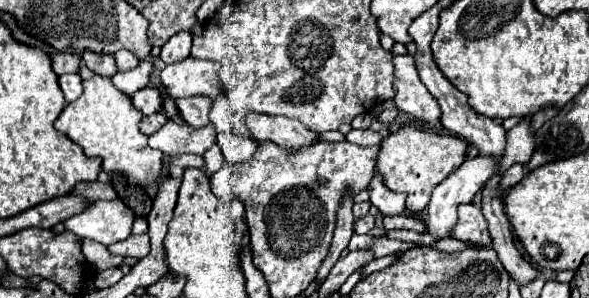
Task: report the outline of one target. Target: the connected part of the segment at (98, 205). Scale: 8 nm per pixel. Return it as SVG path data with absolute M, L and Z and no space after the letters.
M121 199L95 201L81 215L67 219L63 225L81 239L91 239L101 245L113 245L131 235L135 213Z

